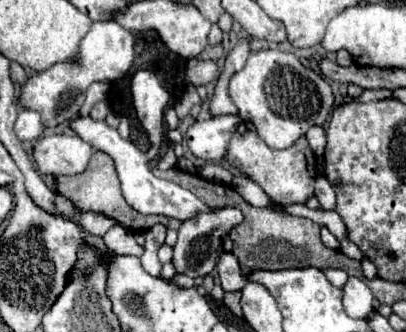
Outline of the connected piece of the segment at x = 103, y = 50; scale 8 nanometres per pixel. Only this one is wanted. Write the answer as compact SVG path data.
M112 20L94 22L80 42L76 60L54 64L52 68L30 76L20 86L18 104L26 110L40 112L42 124L46 128L56 128L58 124L70 122L78 116L78 110L84 104L86 88L92 82L114 82L128 72L132 62L134 62L134 34Z

